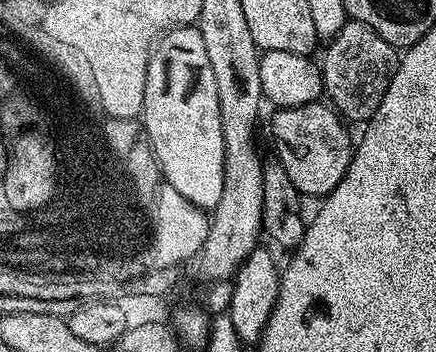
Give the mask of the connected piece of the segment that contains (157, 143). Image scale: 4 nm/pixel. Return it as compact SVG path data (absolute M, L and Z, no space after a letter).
M182 25L179 29L171 29L158 40L149 54L147 63L147 87L143 91L143 124L145 133L153 148L153 154L157 160L157 166L161 168L161 176L168 188L179 191L183 199L187 199L192 205L206 211L212 211L219 203L219 195L223 195L223 181L225 179L225 144L223 143L223 119L219 113L219 87L215 87L215 75L211 72L211 59L207 59L207 47L203 44L203 35L193 25Z

